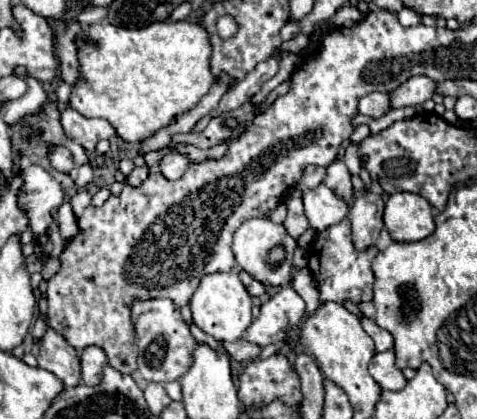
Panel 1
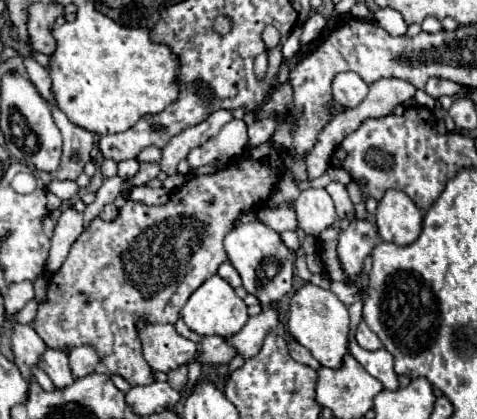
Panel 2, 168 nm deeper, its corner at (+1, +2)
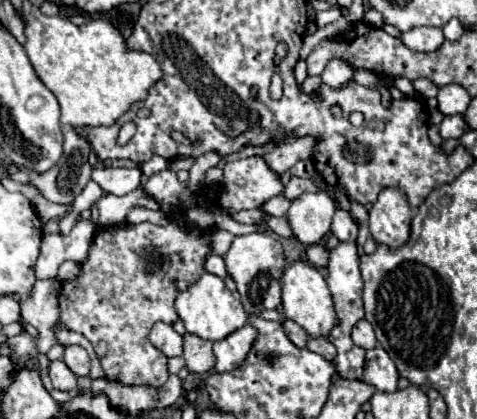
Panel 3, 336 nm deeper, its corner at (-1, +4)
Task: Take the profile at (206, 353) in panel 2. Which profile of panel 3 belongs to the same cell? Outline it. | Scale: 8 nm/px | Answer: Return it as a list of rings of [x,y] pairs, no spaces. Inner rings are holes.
[[[184,334],[184,354],[186,368],[192,374],[206,374],[214,368],[216,356],[212,354],[212,340],[204,340],[196,334]]]

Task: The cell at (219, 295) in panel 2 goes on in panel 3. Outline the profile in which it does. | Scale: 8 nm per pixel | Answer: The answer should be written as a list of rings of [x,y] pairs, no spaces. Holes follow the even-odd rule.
[[[210,272],[202,274],[202,278],[196,284],[192,284],[188,290],[180,292],[180,296],[174,302],[174,308],[176,308],[178,316],[184,320],[186,330],[190,334],[196,334],[200,338],[214,340],[214,342],[226,338],[232,332],[236,332],[248,320],[248,314],[244,312],[242,302],[232,296],[232,292],[226,288],[222,278],[218,278]]]

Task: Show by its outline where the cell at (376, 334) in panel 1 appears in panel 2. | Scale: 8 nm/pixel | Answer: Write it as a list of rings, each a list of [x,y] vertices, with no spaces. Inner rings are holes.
[[[364,320],[356,328],[356,342],[362,348],[366,348],[366,350],[378,350],[378,348],[382,348],[382,342],[378,340],[378,336],[374,336],[374,332],[366,326]]]

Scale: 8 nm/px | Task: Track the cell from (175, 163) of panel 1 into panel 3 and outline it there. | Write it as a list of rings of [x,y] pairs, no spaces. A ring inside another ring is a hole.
[[[94,168],[92,180],[106,192],[114,196],[124,196],[140,188],[142,172],[138,168]]]

